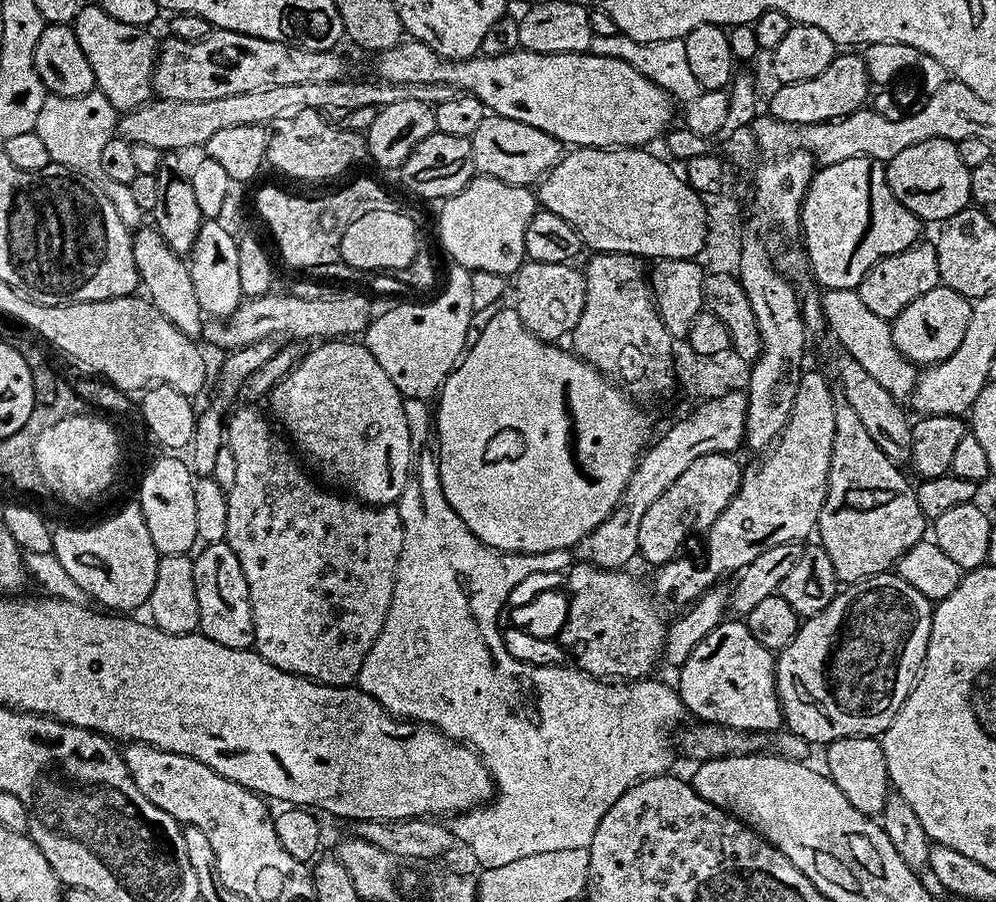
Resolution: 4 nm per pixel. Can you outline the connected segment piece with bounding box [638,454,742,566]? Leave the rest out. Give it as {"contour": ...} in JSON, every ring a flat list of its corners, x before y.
{"contour":[[728,454,699,456,654,502,646,514,642,514,642,526,638,526,639,555,645,556,652,566,665,564,681,555,680,547,687,542,688,536,695,532,707,533,708,528,726,510,740,488,742,479,741,465,732,461]]}

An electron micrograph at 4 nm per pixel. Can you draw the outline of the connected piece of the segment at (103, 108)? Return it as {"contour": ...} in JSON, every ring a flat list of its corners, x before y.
{"contour":[[93,90,74,97,45,95,35,131,50,153,52,163,72,168,95,180,106,198,114,202,114,210,118,210,118,218,122,218,124,224,136,226,141,223,140,207,138,202,134,202,134,194,130,194,128,186,114,182,114,178,106,178,106,173,100,169,102,149,118,132,118,110,101,92]]}

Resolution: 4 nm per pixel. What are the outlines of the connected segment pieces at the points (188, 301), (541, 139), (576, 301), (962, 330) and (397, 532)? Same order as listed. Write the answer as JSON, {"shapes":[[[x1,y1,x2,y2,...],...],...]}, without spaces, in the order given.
{"shapes":[[[154,226,144,227,139,227,132,237,135,268,139,272,140,284,146,288,145,293,151,303,168,321,178,326,178,330,182,330,190,339,199,339,203,335,204,313,195,297,187,261,166,246,165,239]],[[495,114,485,115,482,126,474,130,470,139,476,172,481,176,493,176,507,184,535,185,562,155,560,141,550,134,540,128,526,126,526,122]],[[528,260,513,275,513,305,519,320,532,336,545,342,556,342,569,335,585,304,585,280,583,273,571,263,550,263]],[[937,286,922,294,922,298,914,298,914,302,910,302,910,306,906,306,906,310,902,310,902,314,891,321,892,337,897,350,913,364,936,364,950,358,950,354,958,350,958,342,962,342,962,334,966,334,971,317,972,306,967,298,949,288]],[[244,406,226,420,226,446,234,456,234,486,227,489,228,513,226,514,226,534,224,540,234,550,238,562,242,566,242,574,246,574,248,593,250,594,250,610,254,618,254,651,266,662,270,662,278,670,291,672,293,676,303,676,306,680,315,680,318,684,327,684,334,688,351,685,359,677,360,667,378,634,384,625,384,619,390,606,390,598,396,581,396,563,402,550,402,518,396,506,377,506,365,504,348,494,335,496,332,492,323,492,302,469,296,465,288,448,272,433,270,425,264,421,262,413,256,406]]]}

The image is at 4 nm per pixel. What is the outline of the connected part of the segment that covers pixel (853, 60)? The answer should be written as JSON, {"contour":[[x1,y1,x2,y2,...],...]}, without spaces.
{"contour":[[838,54,822,70,822,74,814,74,814,78,806,78,802,82,780,84,777,92,768,100,767,115,774,120,787,124,824,124,828,120,838,120,841,116,849,116,865,107,870,89,868,71,864,65,863,55,844,56]]}

